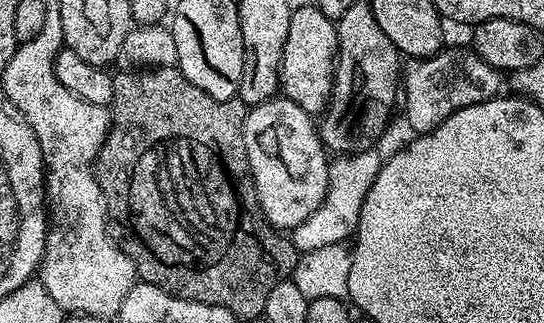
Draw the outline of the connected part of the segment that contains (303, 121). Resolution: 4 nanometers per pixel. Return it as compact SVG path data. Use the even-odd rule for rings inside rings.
M275 98L263 104L253 105L246 113L242 133L248 154L250 180L252 185L254 184L252 192L263 216L266 217L267 224L275 230L293 230L300 226L321 206L329 188L328 152L322 143L315 121L313 124L310 120L313 120L311 113L300 110L300 106L296 106L296 102L285 98Z

